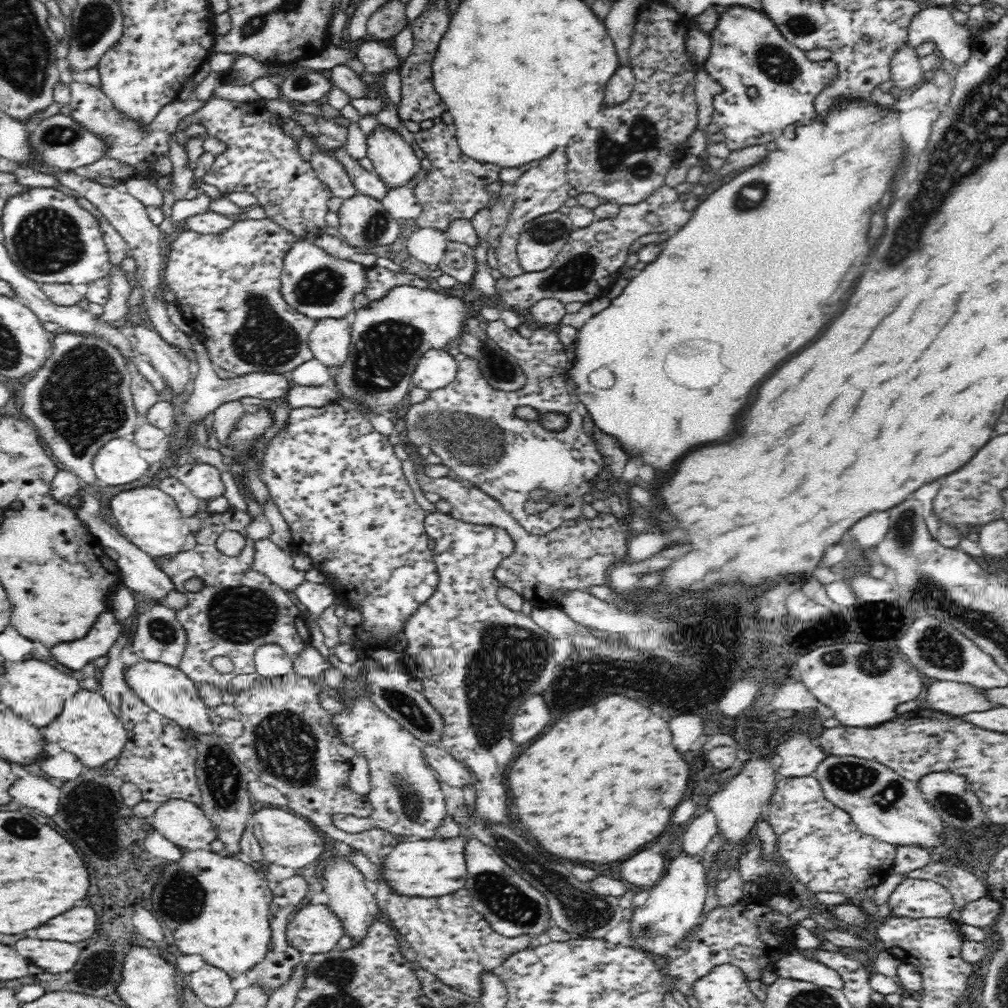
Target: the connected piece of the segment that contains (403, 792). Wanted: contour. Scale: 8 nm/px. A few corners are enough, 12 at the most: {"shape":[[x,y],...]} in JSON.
{"shape":[[368,695],[329,713],[366,758],[370,818],[348,834],[377,827],[434,838],[447,811],[424,744]]}

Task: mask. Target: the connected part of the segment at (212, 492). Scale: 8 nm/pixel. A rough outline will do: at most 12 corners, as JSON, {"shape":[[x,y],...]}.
{"shape":[[180,466],[174,477],[202,503],[224,496],[220,471]]}

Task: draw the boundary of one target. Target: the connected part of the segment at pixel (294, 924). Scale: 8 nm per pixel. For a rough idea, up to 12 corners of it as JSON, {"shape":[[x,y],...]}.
{"shape":[[329,905],[293,915],[290,946],[309,957],[338,946],[345,930]]}

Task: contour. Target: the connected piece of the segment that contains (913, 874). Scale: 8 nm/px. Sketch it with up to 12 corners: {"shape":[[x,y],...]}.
{"shape":[[928,861],[907,878],[933,880],[956,901],[950,919],[962,924],[965,904],[988,893],[978,876],[940,861]]}

